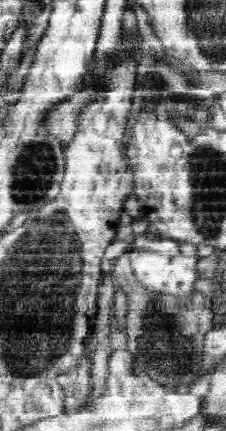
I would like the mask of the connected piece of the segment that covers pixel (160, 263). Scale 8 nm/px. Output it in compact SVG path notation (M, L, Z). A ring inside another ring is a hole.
M131 247L127 254L133 262L134 272L138 281L148 285L151 289L161 293L170 293L171 295L185 295L185 293L194 291L191 285L198 277L198 273L195 270L197 257L182 256L181 254L170 257L164 256L159 252L141 250L136 247Z

